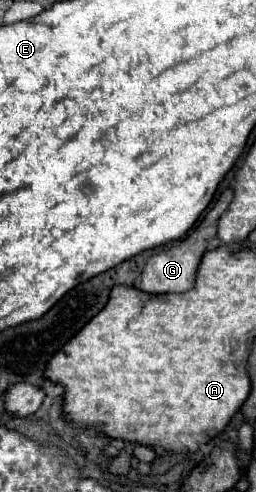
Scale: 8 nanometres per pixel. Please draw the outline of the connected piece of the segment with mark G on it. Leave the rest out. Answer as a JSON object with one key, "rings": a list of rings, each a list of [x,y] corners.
{"rings":[[[227,188],[223,190],[223,194],[219,196],[219,200],[215,202],[215,206],[207,212],[207,216],[191,230],[191,234],[177,242],[177,244],[171,244],[167,246],[165,250],[153,254],[145,268],[143,268],[143,276],[141,276],[141,282],[139,282],[139,288],[145,290],[145,292],[153,292],[153,294],[167,294],[167,292],[185,292],[193,286],[195,282],[195,272],[197,272],[197,266],[199,266],[199,260],[203,256],[203,252],[207,250],[207,242],[209,238],[213,238],[217,234],[217,220],[219,216],[225,212],[225,208],[229,206],[229,202],[233,200],[233,190]]]}

